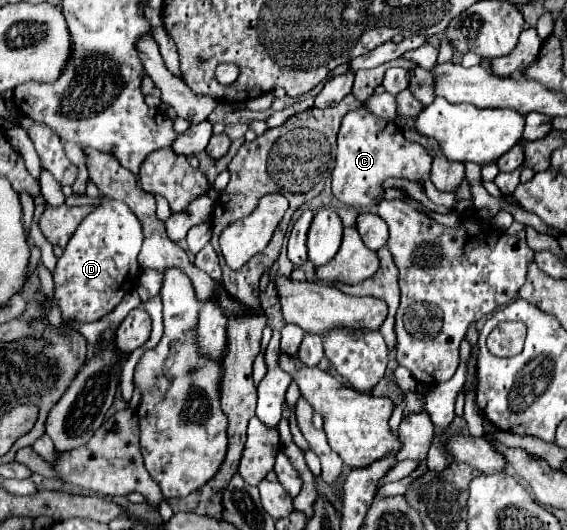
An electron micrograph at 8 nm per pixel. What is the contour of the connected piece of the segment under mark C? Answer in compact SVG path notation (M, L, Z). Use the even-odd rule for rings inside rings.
M361 106L345 114L337 134L337 156L335 168L331 172L333 194L347 206L375 212L383 194L381 184L385 178L409 178L419 182L429 178L431 162L433 158L429 152L417 142L407 142L393 120L377 118L373 112Z

